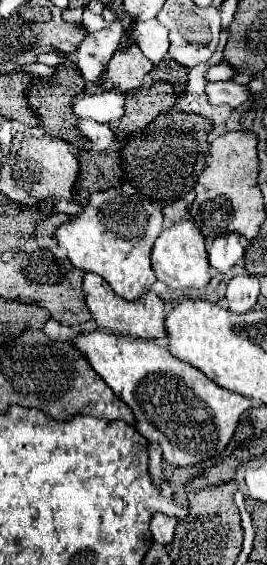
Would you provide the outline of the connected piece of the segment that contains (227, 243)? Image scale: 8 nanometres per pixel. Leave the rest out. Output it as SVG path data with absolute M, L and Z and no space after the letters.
M239 233L217 237L209 247L209 263L219 273L227 273L237 261L243 259L243 255L245 255L245 247L241 245Z

